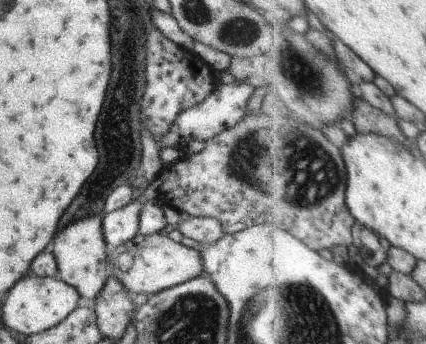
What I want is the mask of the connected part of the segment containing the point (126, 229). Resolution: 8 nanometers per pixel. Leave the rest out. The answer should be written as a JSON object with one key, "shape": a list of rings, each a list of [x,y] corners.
{"shape":[[[163,172],[160,173],[149,185],[146,184],[143,190],[138,190],[131,202],[123,208],[103,213],[101,232],[103,232],[105,245],[119,246],[135,236],[135,233],[138,232],[139,210],[145,202],[156,200],[163,174]]]}

